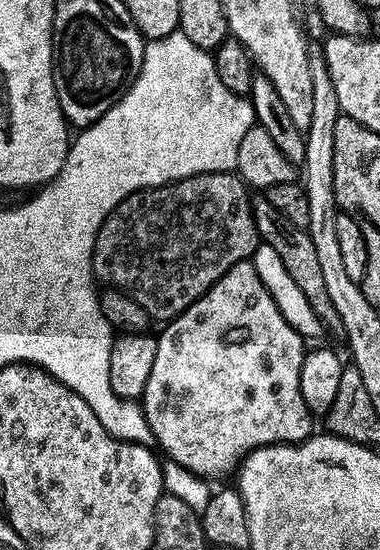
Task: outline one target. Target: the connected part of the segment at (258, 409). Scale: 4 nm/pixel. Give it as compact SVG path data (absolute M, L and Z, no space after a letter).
M240 261L228 275L199 303L195 303L175 320L168 322L165 329L157 337L157 354L155 355L155 367L151 367L151 377L147 379L147 389L143 398L145 418L151 431L154 442L159 446L160 452L174 461L177 469L186 469L199 477L214 479L213 477L229 477L238 472L239 466L249 454L257 449L265 449L268 445L300 445L302 441L308 441L314 436L314 418L311 416L307 403L303 403L303 391L301 390L301 371L307 352L306 338L297 332L280 313L275 299L268 293L267 287L259 277L252 261Z

